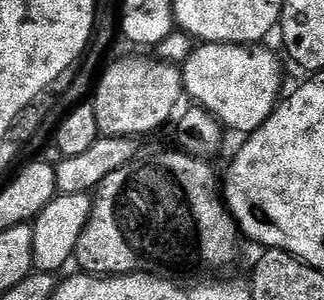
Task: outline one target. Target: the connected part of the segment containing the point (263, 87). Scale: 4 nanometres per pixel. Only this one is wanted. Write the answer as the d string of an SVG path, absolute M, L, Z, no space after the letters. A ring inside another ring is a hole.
M207 42L193 50L180 67L185 97L217 118L227 131L239 130L242 136L253 134L266 123L283 93L277 56L270 50L258 49L262 48Z

